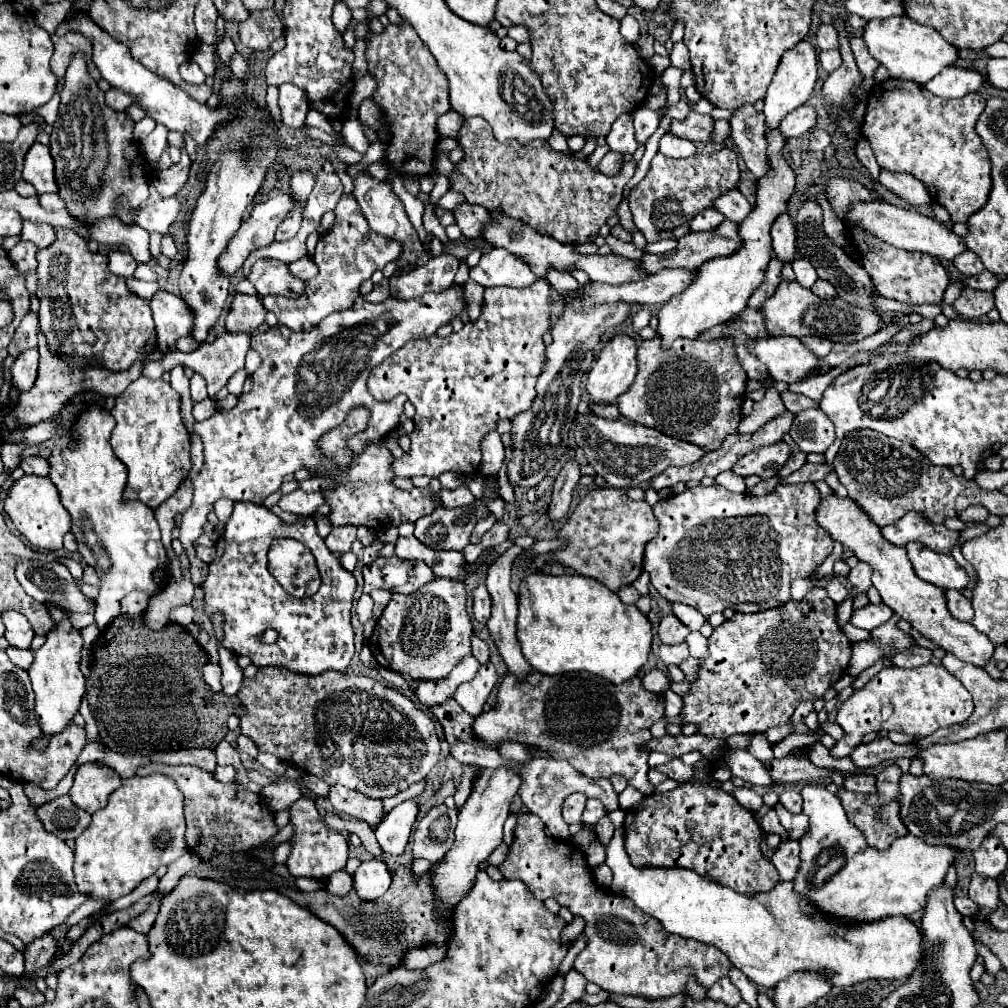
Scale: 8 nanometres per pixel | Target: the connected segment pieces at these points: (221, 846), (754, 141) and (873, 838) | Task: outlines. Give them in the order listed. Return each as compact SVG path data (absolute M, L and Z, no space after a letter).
M147 764L147 766L141 766L137 770L139 776L147 776L147 774L153 774L153 772L159 772L159 774L165 774L165 776L171 776L179 790L183 792L185 796L185 820L187 820L187 832L185 832L185 838L187 838L187 844L189 848L201 858L201 860L211 860L213 856L217 854L249 854L253 848L265 844L269 838L273 838L277 834L277 828L273 824L273 814L267 812L261 804L259 804L259 794L253 794L249 792L245 786L237 784L237 782L231 782L231 784L221 784L213 774L197 768L197 766L165 766L165 764Z
M743 104L733 112L731 136L737 144L741 158L745 160L747 168L755 174L757 180L769 172L767 162L767 140L765 140L765 116L755 112L751 104Z
M889 766L885 768L879 776L877 776L877 792L873 796L865 796L859 792L849 792L849 790L839 790L837 796L849 816L849 820L863 832L867 844L871 848L883 850L889 848L889 844L901 836L905 836L909 830L905 828L901 816L899 816L899 804L897 804L897 792L899 792L899 780L901 780L901 770L897 766Z

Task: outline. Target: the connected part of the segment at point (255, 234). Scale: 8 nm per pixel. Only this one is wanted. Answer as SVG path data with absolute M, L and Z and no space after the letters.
M277 194L277 196L271 196L259 204L255 204L253 212L249 214L247 220L243 220L241 228L237 230L237 234L233 236L233 240L229 240L225 252L221 252L221 260L217 260L217 268L223 276L233 276L241 266L243 262L249 258L251 252L259 250L259 248L267 248L273 244L273 236L275 236L275 230L277 226L281 224L281 220L285 218L285 214L293 208L293 200L291 196L287 194Z

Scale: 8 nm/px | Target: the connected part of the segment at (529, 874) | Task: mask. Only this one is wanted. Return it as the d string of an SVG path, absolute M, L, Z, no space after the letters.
M519 812L515 816L515 840L509 846L507 858L499 870L505 880L523 880L535 898L557 898L561 906L571 908L575 916L585 920L587 946L575 958L573 968L589 982L595 982L611 994L661 1000L675 994L685 994L691 976L695 976L703 988L711 988L719 978L729 976L733 964L725 952L713 948L711 944L685 940L665 932L659 920L641 912L629 898L611 894L593 884L585 854L575 844L545 836L545 826L529 812Z

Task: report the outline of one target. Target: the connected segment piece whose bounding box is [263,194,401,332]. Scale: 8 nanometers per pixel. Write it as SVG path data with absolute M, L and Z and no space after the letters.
M343 194L339 204L335 206L335 224L329 232L325 232L315 248L313 260L321 268L319 276L307 282L305 294L299 298L285 298L285 296L265 296L263 306L273 312L279 324L285 324L289 330L307 332L317 326L325 316L333 312L341 312L353 304L359 296L361 282L369 280L375 270L383 270L387 262L399 258L401 246L389 238L379 236L373 232L353 196Z

